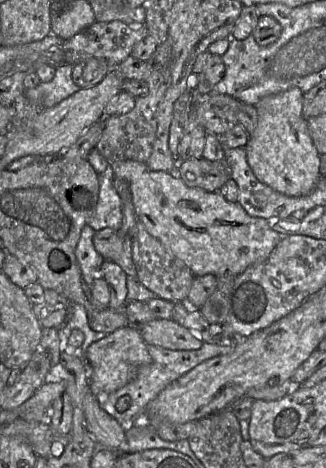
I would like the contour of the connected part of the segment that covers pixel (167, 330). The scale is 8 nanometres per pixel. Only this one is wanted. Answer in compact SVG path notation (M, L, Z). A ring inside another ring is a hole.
M155 318L144 324L140 333L147 344L170 350L197 350L203 344L198 335L173 319Z

